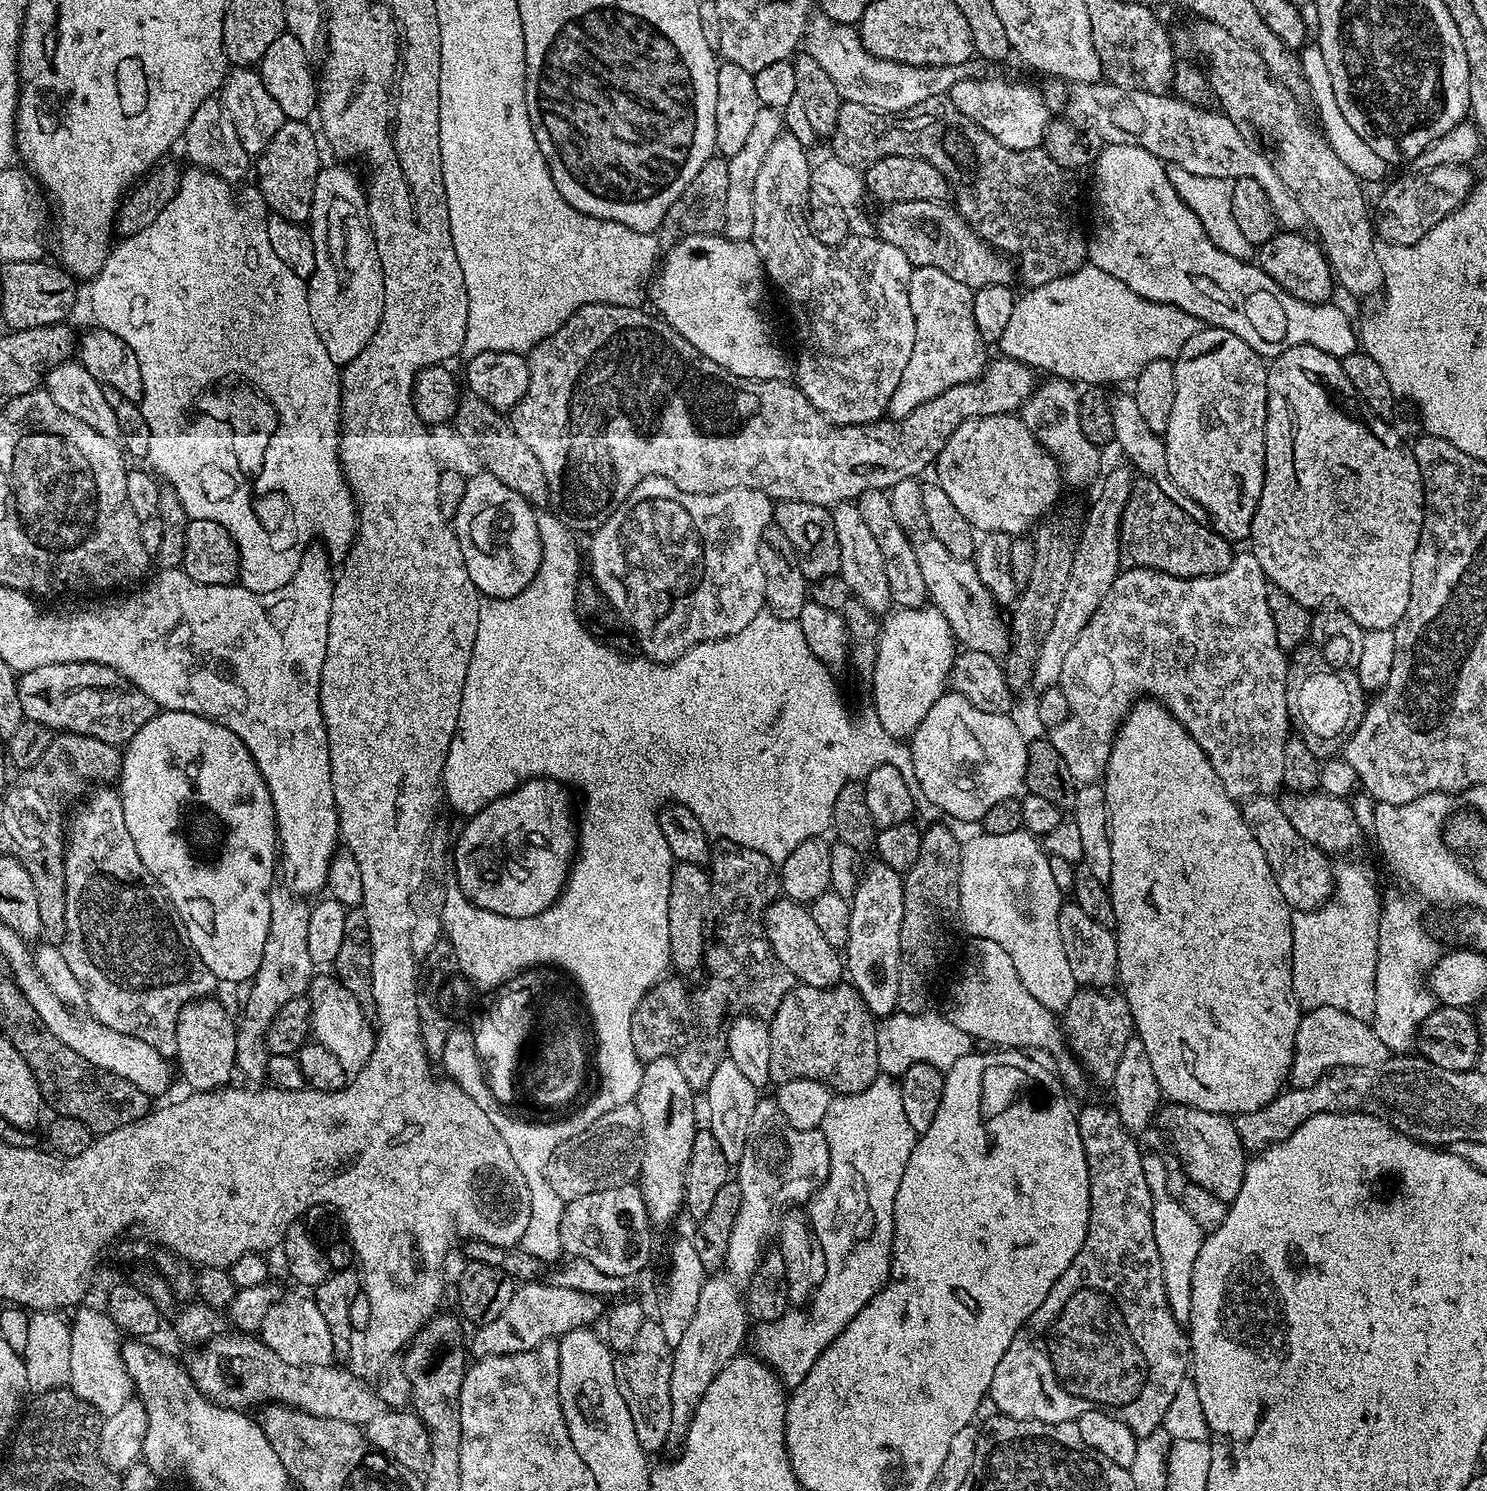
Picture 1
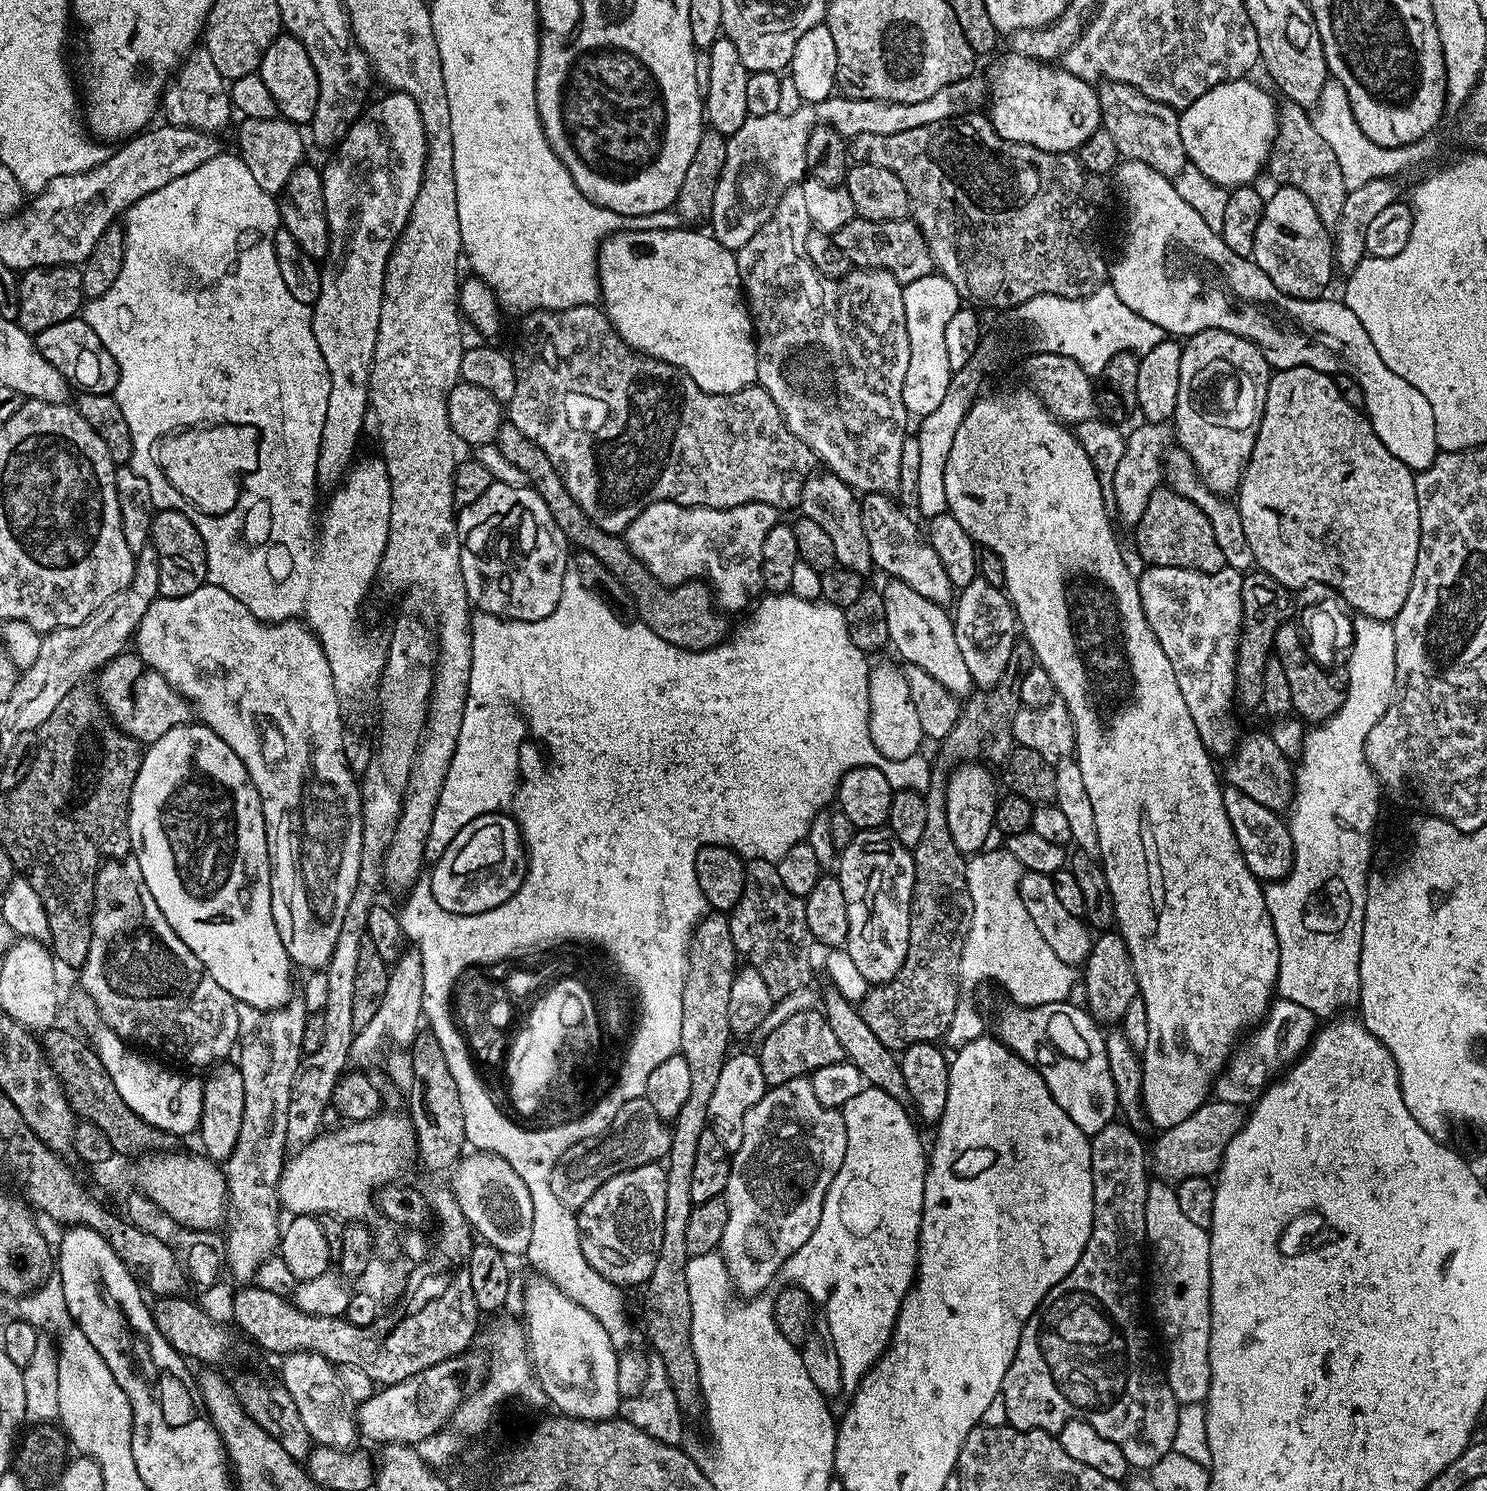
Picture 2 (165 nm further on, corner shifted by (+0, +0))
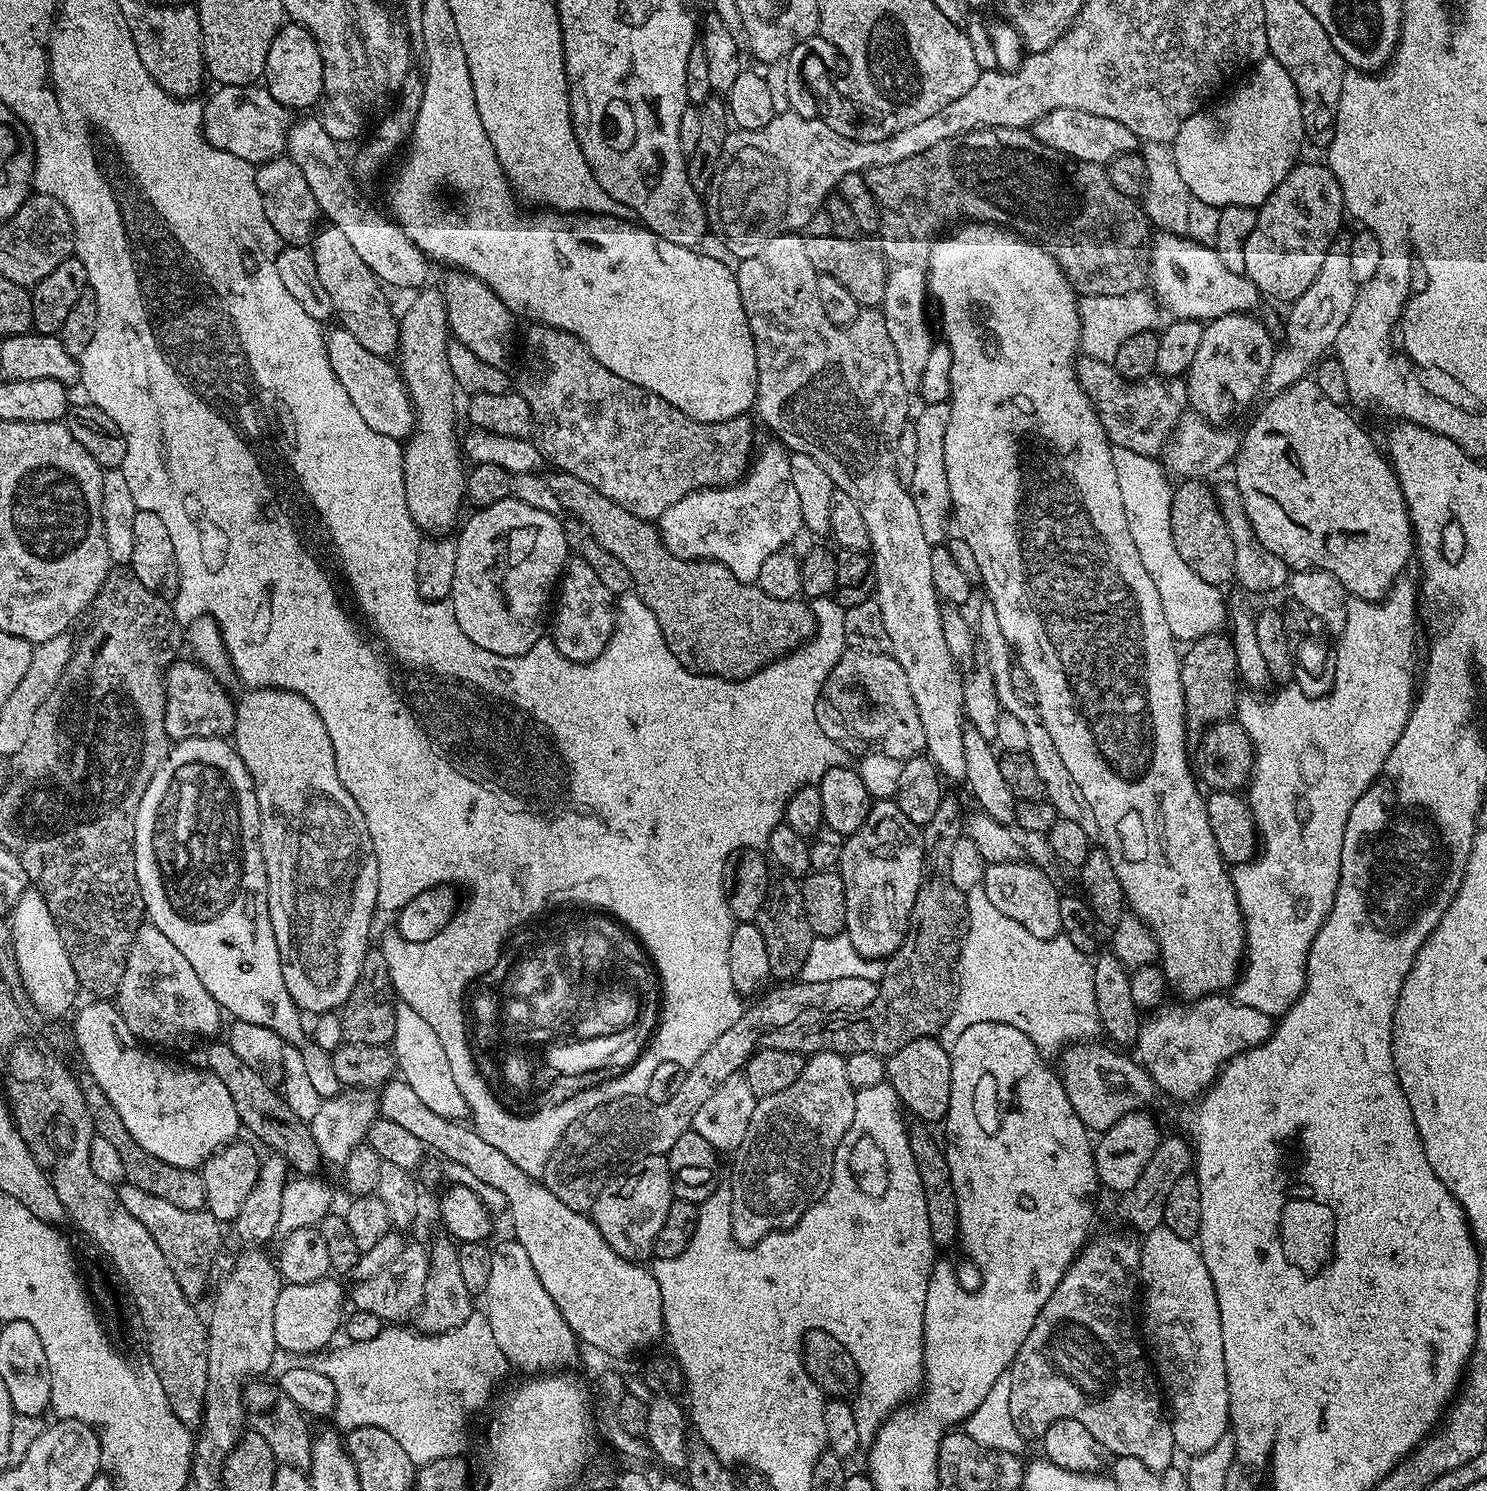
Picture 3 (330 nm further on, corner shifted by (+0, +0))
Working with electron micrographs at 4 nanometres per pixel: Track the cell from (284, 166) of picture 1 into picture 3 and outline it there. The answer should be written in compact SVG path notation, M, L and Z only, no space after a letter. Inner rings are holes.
M325 223L313 235L310 251L318 270L318 282L322 282L326 294L330 294L332 311L339 327L350 330L350 334L358 338L359 344L370 350L370 354L395 357L400 346L400 321L397 313L392 313L385 285L373 274L370 266L362 262L362 257L354 251L354 246L350 246L346 234L342 234L338 226Z

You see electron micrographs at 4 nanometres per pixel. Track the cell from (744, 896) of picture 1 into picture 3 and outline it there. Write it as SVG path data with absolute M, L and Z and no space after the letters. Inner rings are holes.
M784 874L781 880L773 879L768 885L768 893L758 910L754 923L762 930L766 942L766 954L770 954L772 976L780 982L792 982L801 975L803 963L811 952L813 942L812 927L802 906L802 890L793 877Z

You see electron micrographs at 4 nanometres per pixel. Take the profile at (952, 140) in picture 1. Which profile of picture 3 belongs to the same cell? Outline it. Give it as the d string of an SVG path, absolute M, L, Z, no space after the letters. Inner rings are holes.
M976 128L973 132L946 138L946 142L937 142L935 146L930 146L930 150L914 154L914 158L902 158L902 162L894 162L890 166L867 169L863 178L880 205L878 236L884 239L883 255L893 265L924 268L933 244L947 224L999 224L1017 236L1042 245L1058 262L1072 288L1081 297L1130 294L1140 292L1143 284L1145 287L1150 263L1150 225L1147 216L1138 210L1137 201L1122 194L1122 190L1114 190L1114 182L1110 182L1107 171L1101 165L1068 158L1038 142L1031 131L1022 128Z

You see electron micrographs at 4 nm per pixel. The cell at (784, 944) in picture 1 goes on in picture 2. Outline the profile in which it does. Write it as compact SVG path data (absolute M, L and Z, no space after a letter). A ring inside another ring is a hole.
M833 986L826 988L824 996L822 992L822 1011L828 1020L830 1030L834 1030L834 1038L838 1038L838 1046L842 1046L848 1063L858 1066L865 1085L878 1090L886 1090L886 1094L890 1094L890 1098L895 1100L907 1101L906 1078L902 1078L897 1053L891 1048L882 1046L882 1042L878 1042L878 1038L874 1038L870 1026L866 1026L866 1022L860 1017L857 1005L853 1001L846 999Z

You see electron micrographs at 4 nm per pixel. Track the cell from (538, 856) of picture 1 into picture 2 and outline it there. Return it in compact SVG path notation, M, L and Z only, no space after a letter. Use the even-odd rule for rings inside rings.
M487 812L462 826L432 866L434 900L443 911L476 915L502 906L520 889L526 871L520 828L507 814Z

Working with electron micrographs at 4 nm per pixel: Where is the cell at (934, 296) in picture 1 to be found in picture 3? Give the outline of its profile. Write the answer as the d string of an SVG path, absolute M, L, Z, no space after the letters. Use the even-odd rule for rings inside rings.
M898 264L885 276L882 311L886 322L886 334L890 334L894 350L898 350L898 367L902 370L902 382L906 382L910 390L919 389L934 343L932 328L928 325L928 304L930 308L928 277L924 268Z

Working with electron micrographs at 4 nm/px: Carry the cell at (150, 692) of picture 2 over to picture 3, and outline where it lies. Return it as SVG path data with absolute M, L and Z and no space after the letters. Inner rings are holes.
M177 658L164 673L164 729L169 741L198 738L228 738L236 731L237 701L215 680L213 673L195 659Z

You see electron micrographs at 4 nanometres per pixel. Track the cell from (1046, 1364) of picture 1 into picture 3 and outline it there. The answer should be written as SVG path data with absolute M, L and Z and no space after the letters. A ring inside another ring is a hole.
M1108 1232L1097 1240L1096 1237L1089 1239L1066 1270L1062 1282L1058 1282L1054 1294L1050 1294L1046 1306L1042 1306L1034 1330L1026 1334L1026 1342L1022 1342L1016 1351L1007 1373L1010 1378L1010 1413L1015 1429L1024 1438L1043 1437L1044 1431L1062 1418L1082 1422L1082 1426L1086 1426L1086 1430L1090 1430L1090 1434L1094 1434L1113 1457L1138 1458L1138 1462L1161 1474L1174 1464L1172 1452L1177 1451L1177 1446L1171 1419L1166 1415L1165 1405L1164 1408L1160 1405L1162 1392L1157 1377L1146 1359L1138 1335L1137 1317L1136 1320L1132 1317L1132 1303L1135 1300L1137 1303L1141 1287L1141 1241L1124 1232Z

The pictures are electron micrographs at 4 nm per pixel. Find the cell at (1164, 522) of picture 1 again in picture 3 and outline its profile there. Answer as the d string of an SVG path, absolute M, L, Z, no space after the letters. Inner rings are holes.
M1180 480L1172 494L1170 530L1174 534L1174 546L1182 554L1182 562L1202 578L1217 586L1232 584L1234 580L1234 538L1226 530L1226 518L1216 501L1214 488L1204 480Z

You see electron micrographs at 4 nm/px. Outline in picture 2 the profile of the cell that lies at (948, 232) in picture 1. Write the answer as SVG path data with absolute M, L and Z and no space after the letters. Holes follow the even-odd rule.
M910 218L907 220L887 220L874 222L873 220L852 219L831 233L834 246L842 250L844 259L850 261L857 269L871 270L881 268L883 272L894 274L899 284L918 282L918 278L933 275L934 265L932 256L920 232L919 224Z

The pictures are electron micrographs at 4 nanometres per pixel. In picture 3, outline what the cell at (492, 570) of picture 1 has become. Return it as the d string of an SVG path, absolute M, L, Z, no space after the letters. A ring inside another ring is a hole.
M515 498L494 502L494 506L477 508L471 514L473 516L465 522L460 536L455 537L456 545L458 546L458 562L454 562L454 582L452 583L452 595L450 597L454 618L458 618L458 626L462 630L462 634L466 634L466 638L470 638L470 642L482 646L482 650L490 650L494 654L502 654L503 656L521 656L531 650L545 635L544 607L547 606L548 599L550 599L549 604L553 599L553 589L557 587L558 581L563 577L564 569L570 559L564 525L559 519L556 521L557 517L553 513L538 510L534 506L526 506L526 502Z

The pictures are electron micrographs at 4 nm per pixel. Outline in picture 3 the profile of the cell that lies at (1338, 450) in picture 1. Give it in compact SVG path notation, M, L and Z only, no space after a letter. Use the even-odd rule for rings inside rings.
M1305 378L1294 382L1277 396L1265 399L1260 413L1252 420L1248 429L1243 429L1240 450L1234 461L1234 479L1238 490L1242 494L1242 502L1246 502L1246 518L1250 518L1250 526L1254 526L1254 534L1258 534L1258 542L1270 550L1270 554L1278 554L1282 562L1292 570L1315 570L1329 572L1338 582L1342 582L1345 593L1358 600L1383 600L1391 590L1394 581L1405 571L1408 559L1414 556L1414 533L1412 523L1408 517L1408 507L1402 494L1402 486L1396 477L1396 471L1383 451L1376 449L1374 441L1368 437L1368 432L1348 413L1349 409L1342 405L1335 405L1326 398L1316 385L1315 379Z

